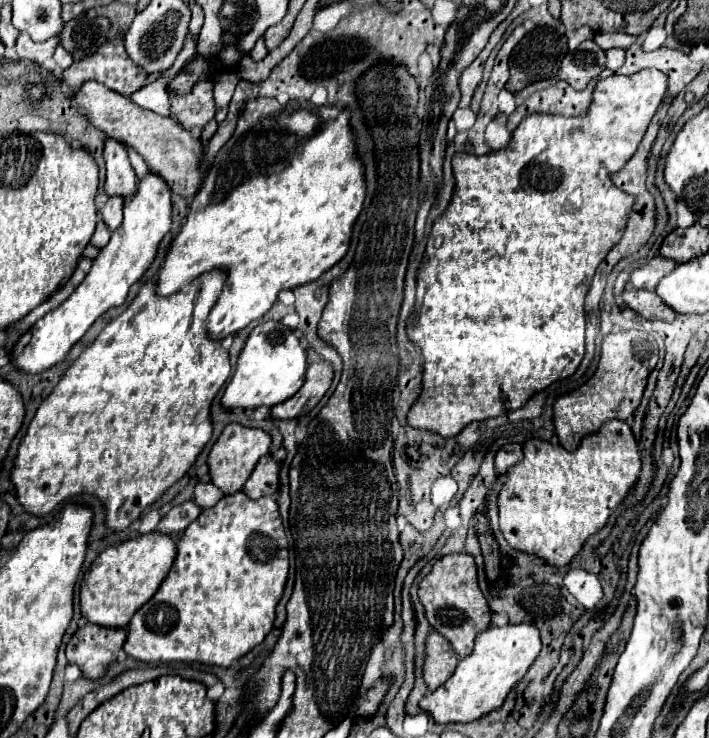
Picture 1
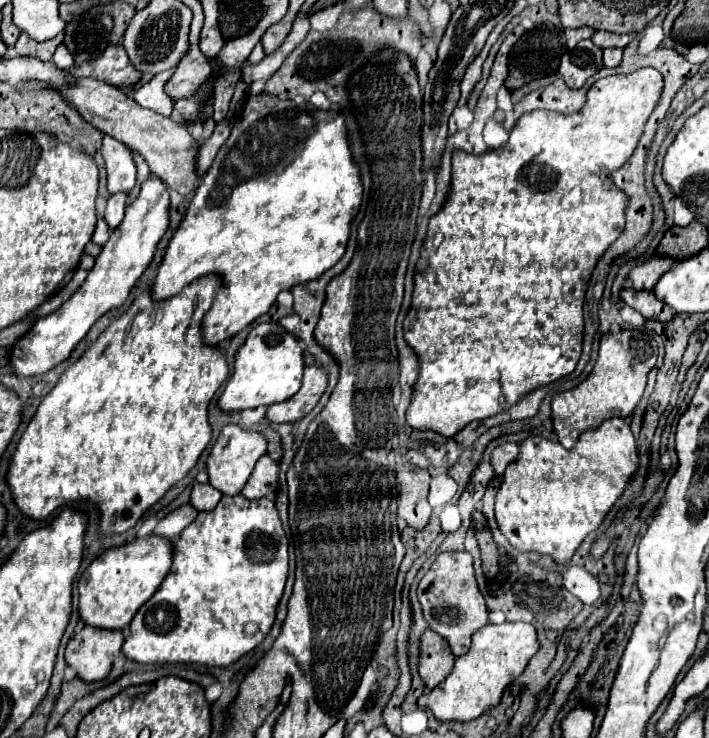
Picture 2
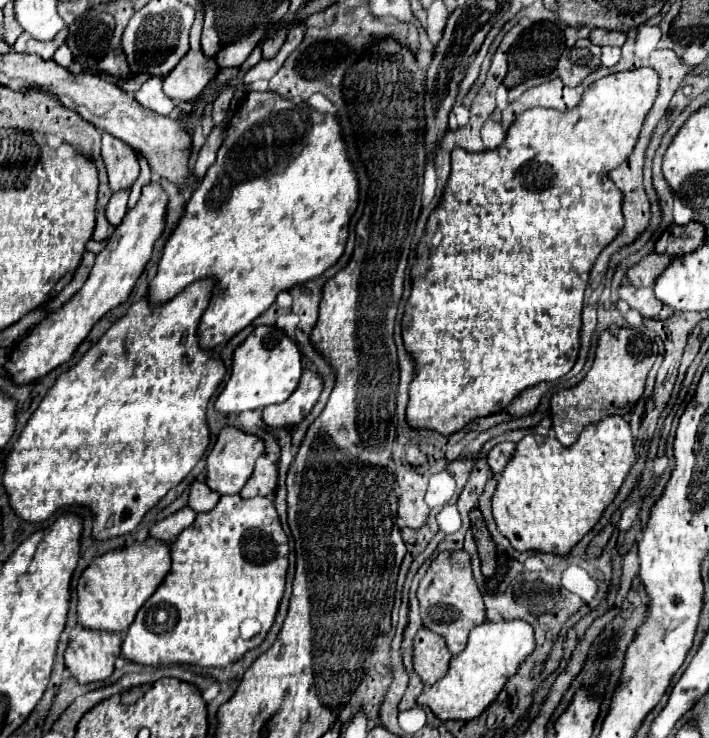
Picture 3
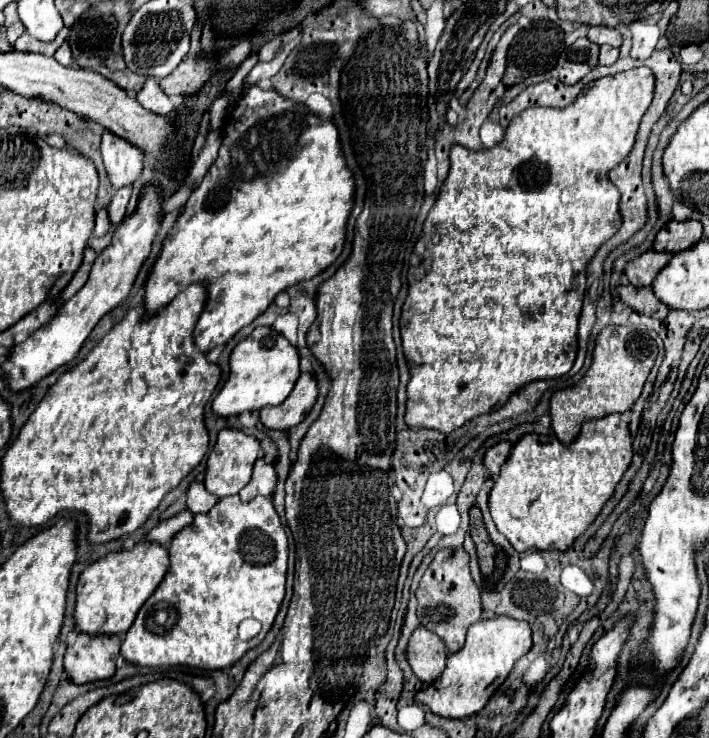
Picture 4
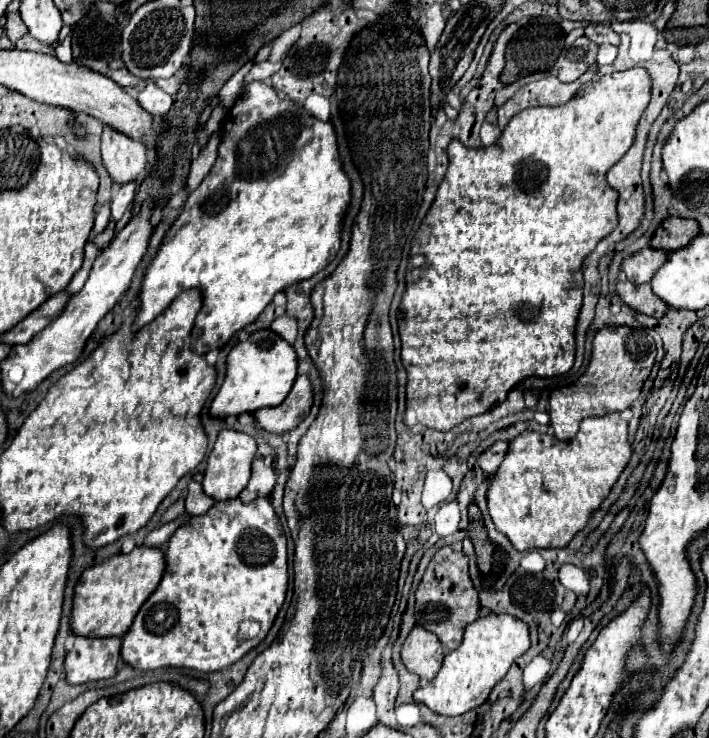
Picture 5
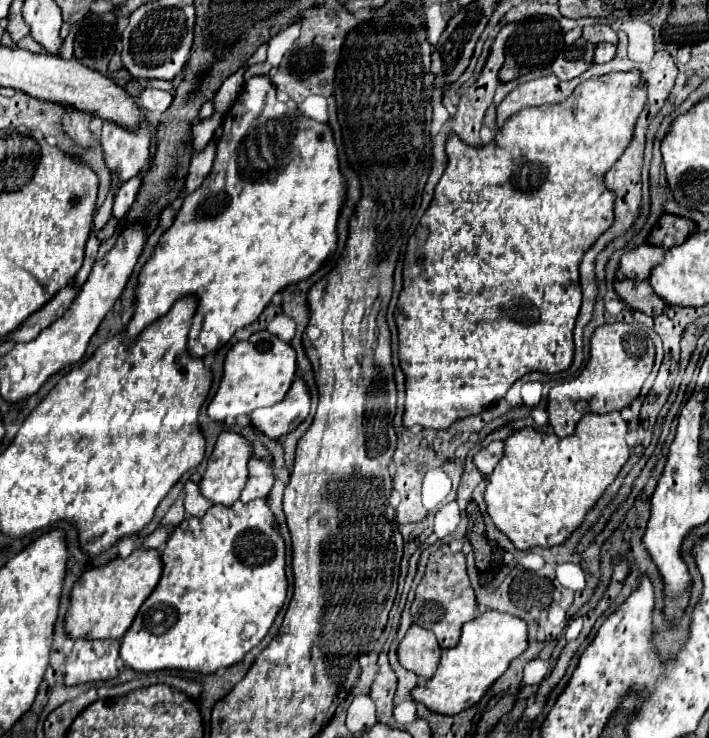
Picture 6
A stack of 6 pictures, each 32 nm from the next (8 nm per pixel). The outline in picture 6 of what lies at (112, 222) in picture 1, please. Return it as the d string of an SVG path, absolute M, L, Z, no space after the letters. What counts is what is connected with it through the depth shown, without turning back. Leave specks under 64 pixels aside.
M134 176L130 178L128 182L124 182L120 186L120 190L116 192L116 200L114 200L114 216L120 220L124 218L124 214L130 210L130 206L134 204L136 196L138 196L138 190L142 186L142 176Z

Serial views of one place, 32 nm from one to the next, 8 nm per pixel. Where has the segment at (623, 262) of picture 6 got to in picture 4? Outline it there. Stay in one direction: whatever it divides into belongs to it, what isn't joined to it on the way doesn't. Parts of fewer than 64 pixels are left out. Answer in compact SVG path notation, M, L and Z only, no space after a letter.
M646 250L644 254L640 254L638 258L634 258L632 262L626 264L624 274L638 288L640 286L650 286L656 272L660 272L660 268L664 268L664 264L668 264L668 260L670 260L668 252Z

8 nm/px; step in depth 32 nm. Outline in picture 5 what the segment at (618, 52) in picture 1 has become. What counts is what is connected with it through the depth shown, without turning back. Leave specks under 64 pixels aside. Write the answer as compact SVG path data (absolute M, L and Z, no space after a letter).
M600 44L598 46L598 56L596 56L596 62L598 64L612 64L612 60L616 58L616 46L612 44Z

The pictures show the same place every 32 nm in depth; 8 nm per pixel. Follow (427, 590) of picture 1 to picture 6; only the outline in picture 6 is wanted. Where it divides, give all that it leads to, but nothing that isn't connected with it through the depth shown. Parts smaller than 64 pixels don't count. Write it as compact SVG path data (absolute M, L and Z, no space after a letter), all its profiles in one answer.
M442 544L436 552L430 554L424 578L420 580L416 588L416 598L410 606L412 622L432 632L440 648L452 648L452 644L456 644L456 640L460 638L462 624L472 620L472 616L476 616L476 608L478 604L476 604L476 596L470 586L468 574L466 574L464 554L452 552L446 544Z

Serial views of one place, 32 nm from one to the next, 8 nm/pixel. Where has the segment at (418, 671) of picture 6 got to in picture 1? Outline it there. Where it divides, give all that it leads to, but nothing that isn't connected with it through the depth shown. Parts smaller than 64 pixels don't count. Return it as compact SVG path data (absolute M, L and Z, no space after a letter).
M430 630L426 638L426 658L422 668L422 676L428 684L428 690L436 690L440 684L444 684L444 680L448 680L452 668L456 666L456 658L458 656L452 652L448 640L444 640L444 636L440 636L438 632Z

